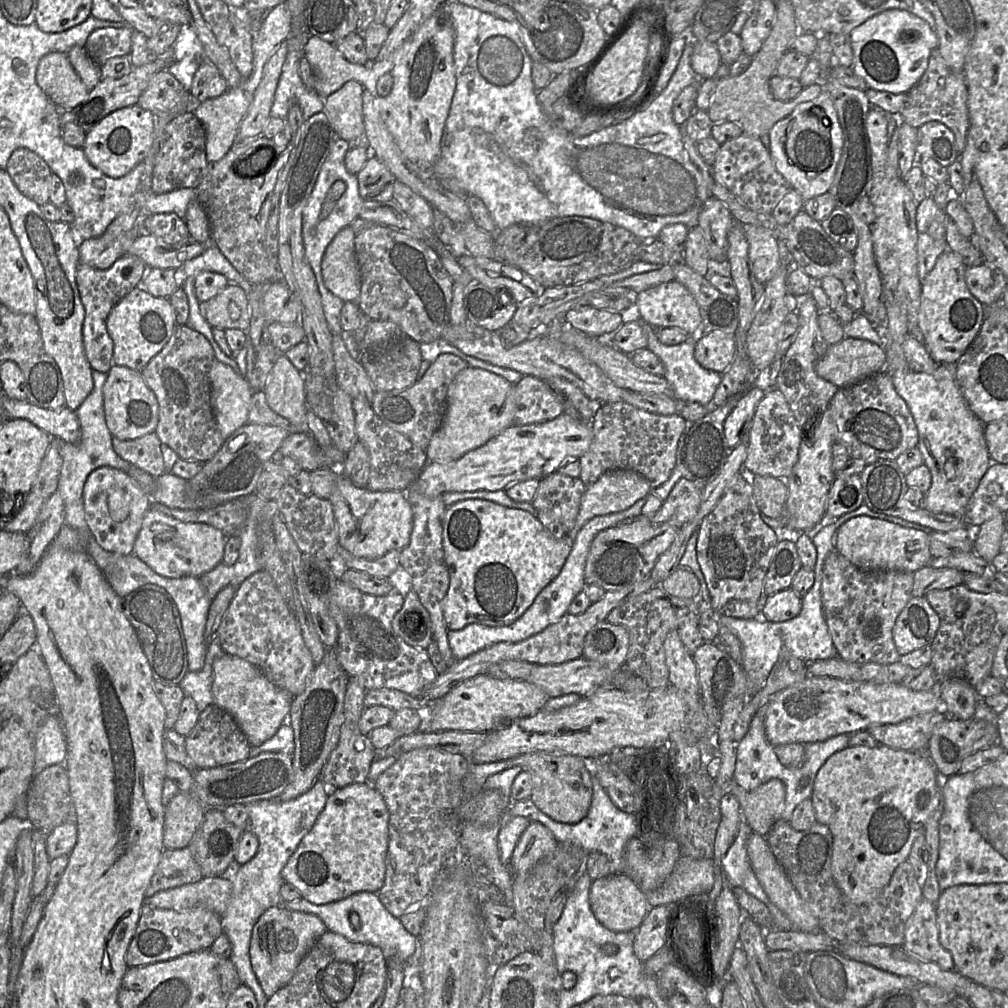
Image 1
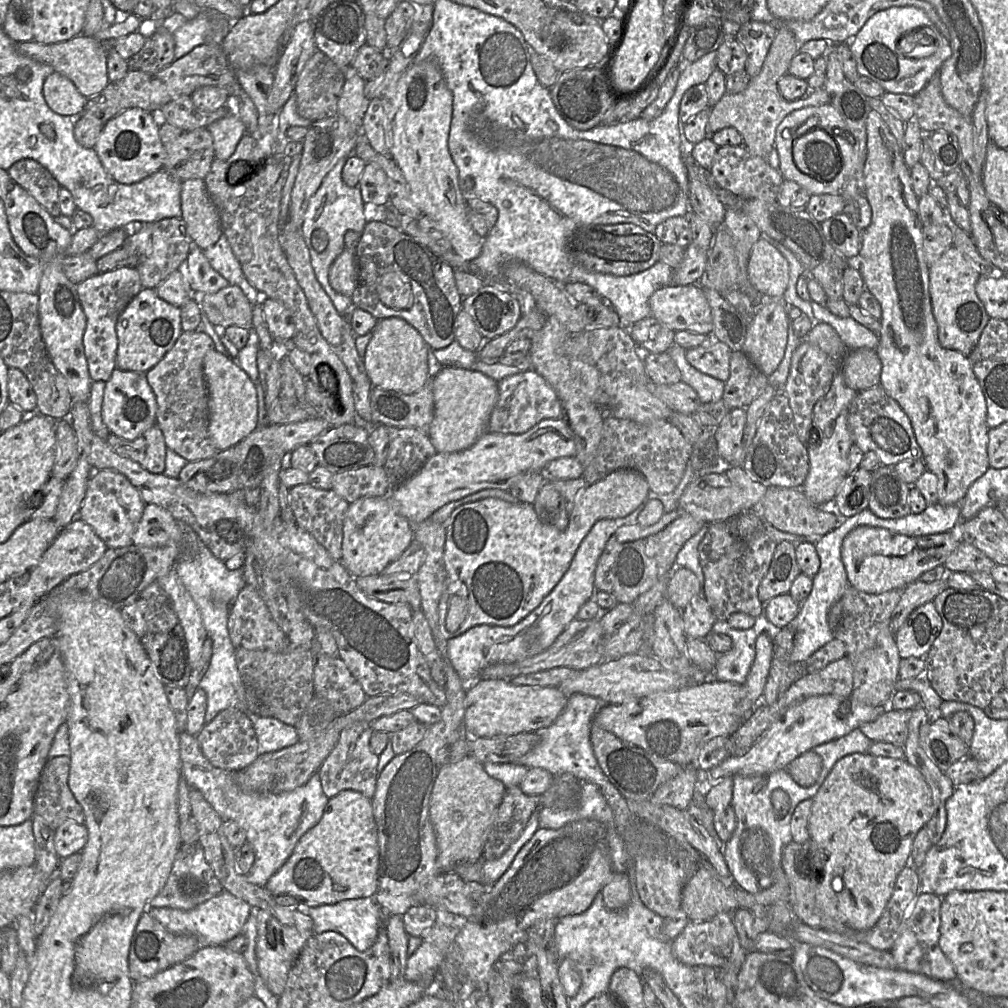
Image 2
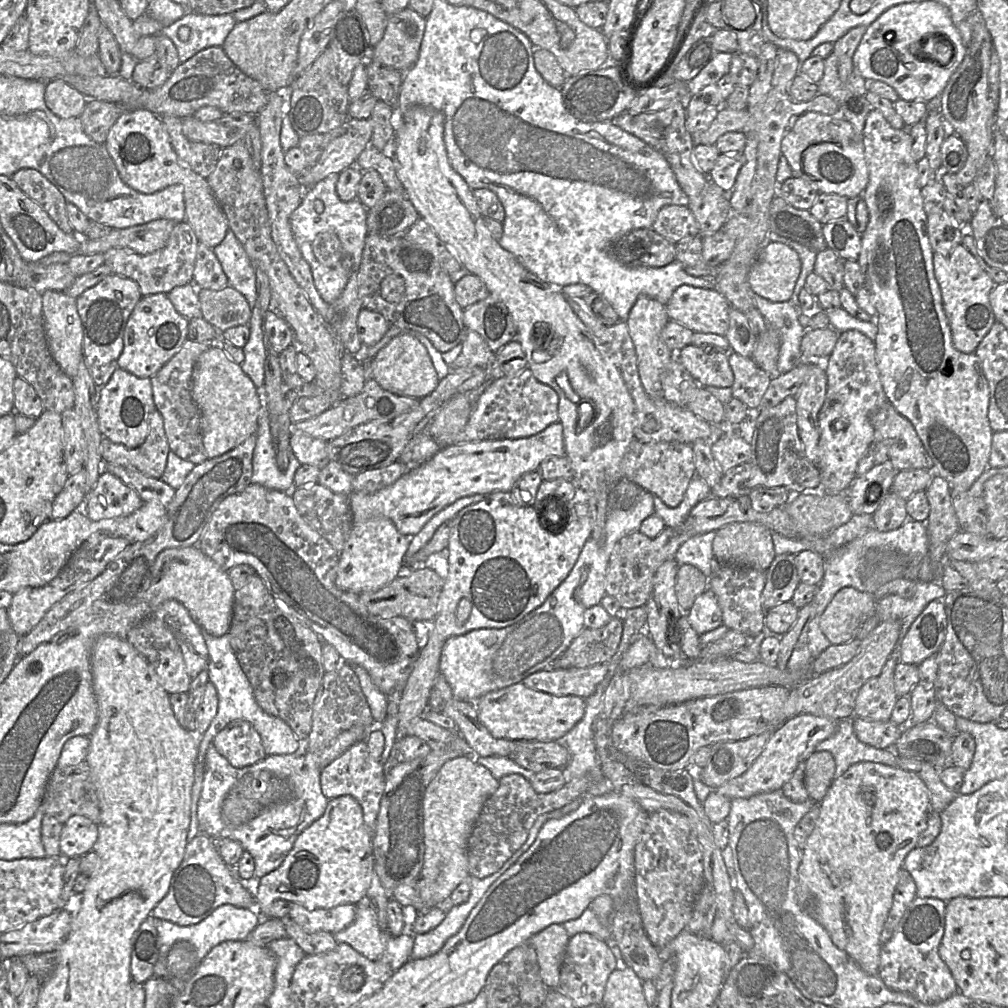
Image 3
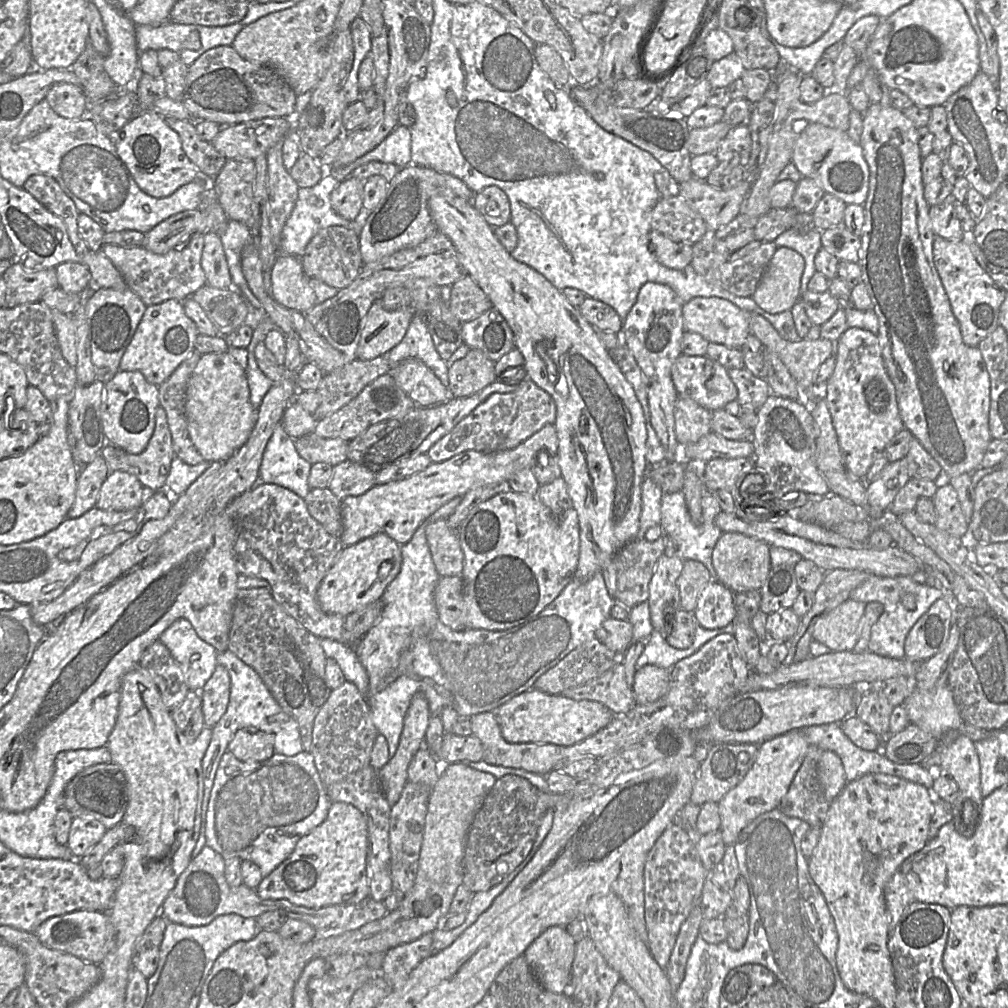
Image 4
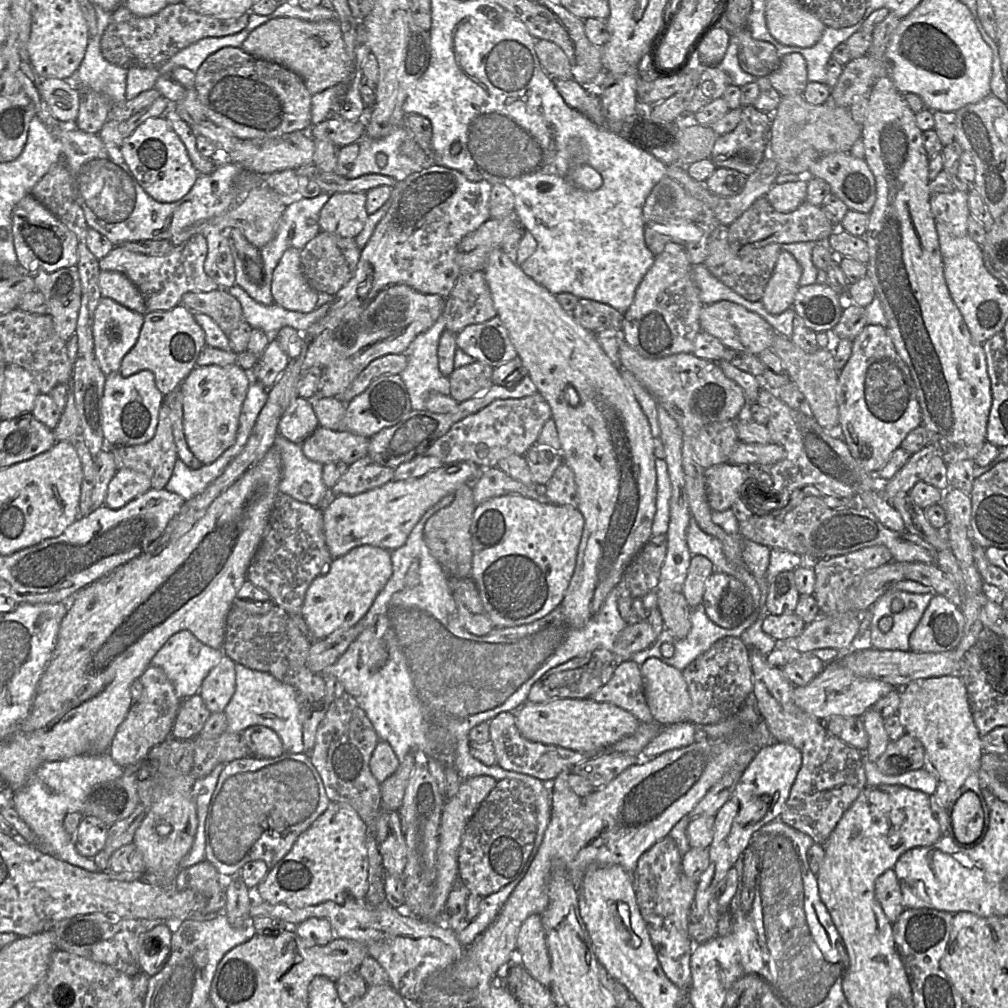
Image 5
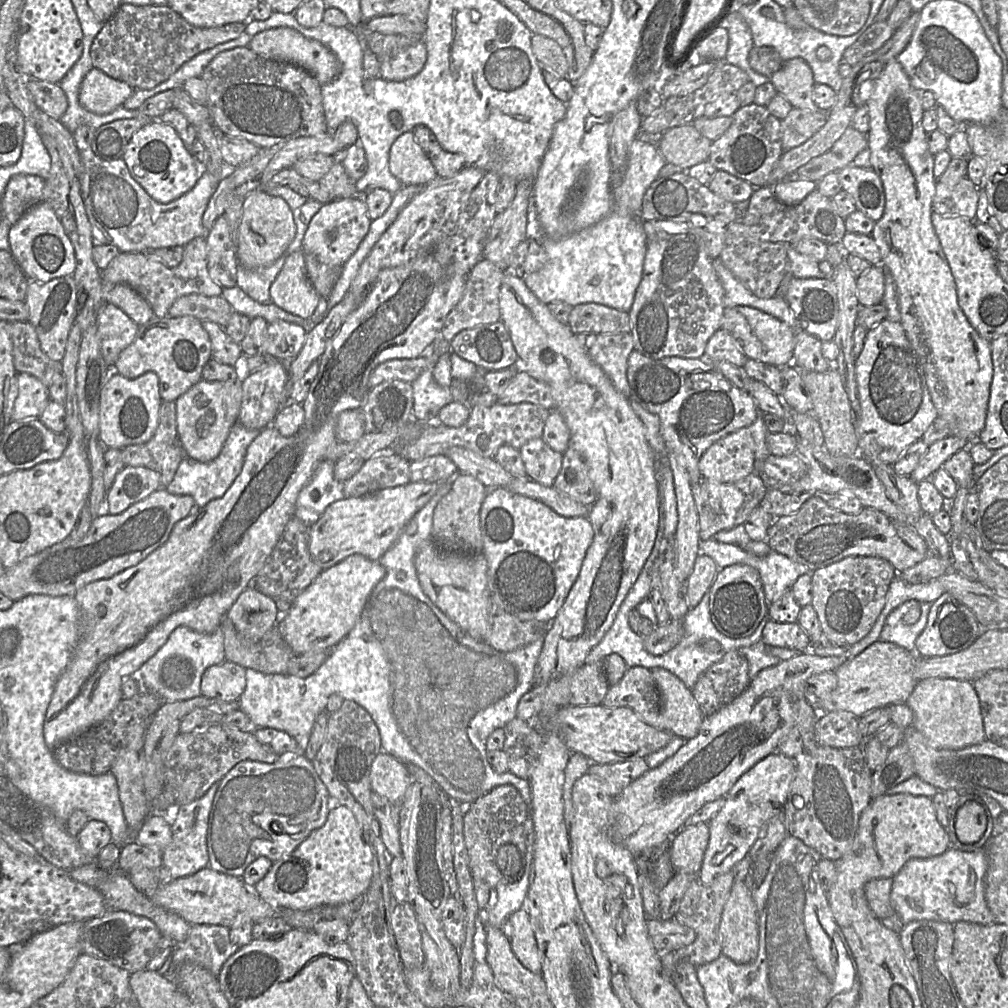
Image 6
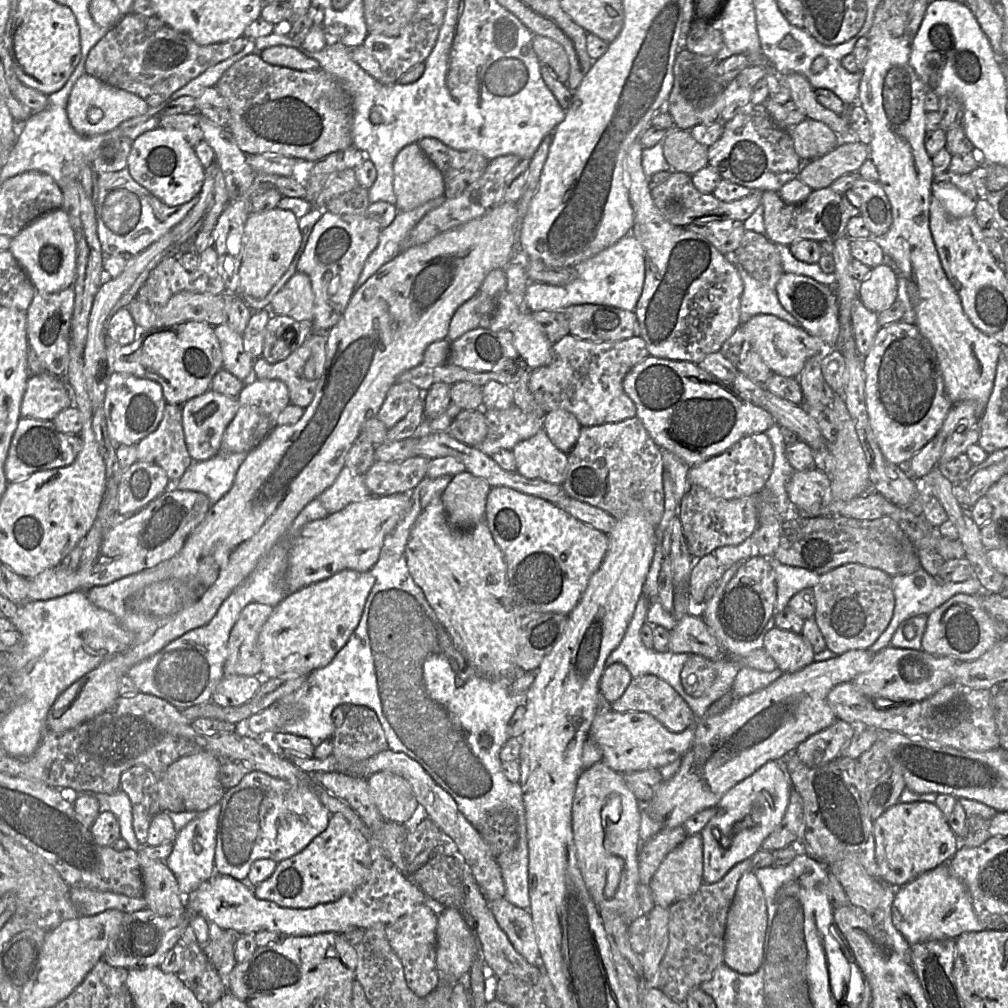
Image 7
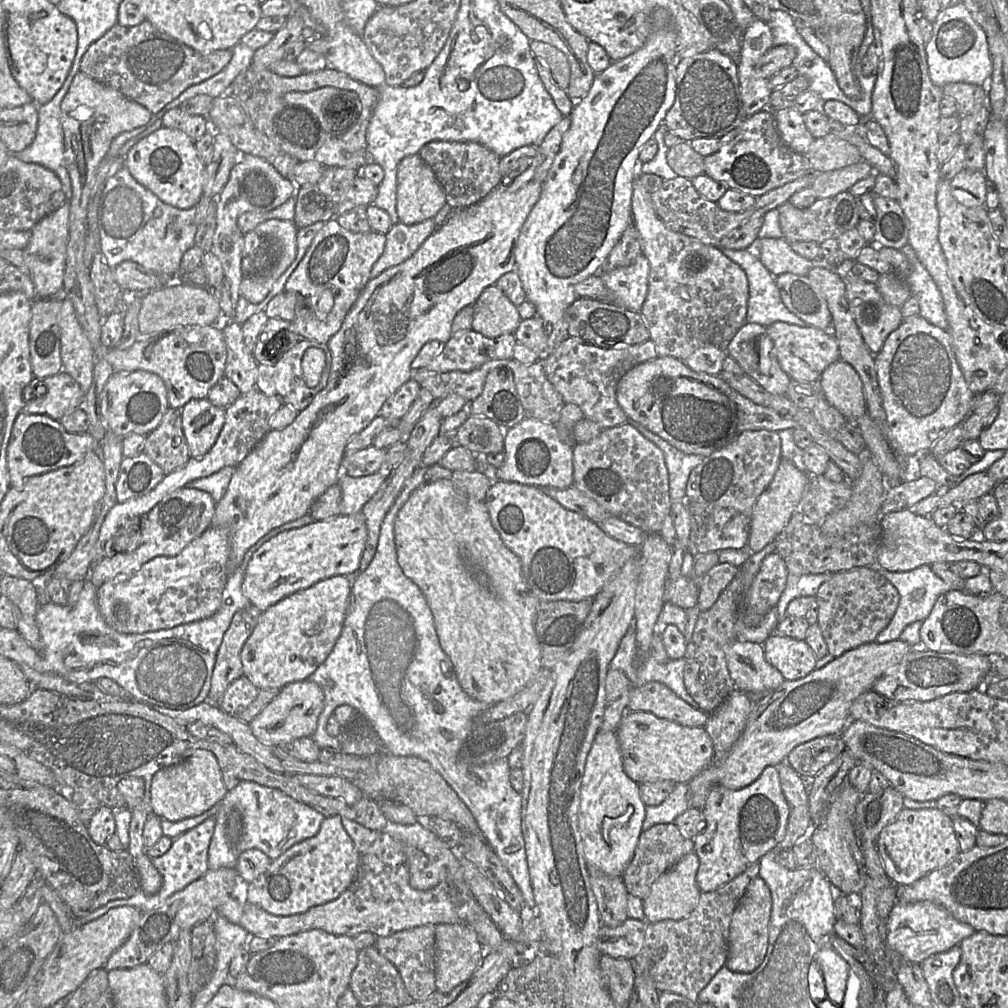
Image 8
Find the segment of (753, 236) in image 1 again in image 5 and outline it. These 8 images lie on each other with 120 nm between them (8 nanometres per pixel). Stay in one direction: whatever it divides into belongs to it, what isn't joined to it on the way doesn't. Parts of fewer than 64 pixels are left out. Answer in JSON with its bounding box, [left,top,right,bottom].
[760,250,801,314]

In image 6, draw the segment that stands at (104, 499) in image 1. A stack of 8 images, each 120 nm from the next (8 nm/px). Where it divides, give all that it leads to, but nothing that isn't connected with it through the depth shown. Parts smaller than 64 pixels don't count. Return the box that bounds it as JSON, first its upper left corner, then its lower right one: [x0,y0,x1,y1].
[105,466,161,515]

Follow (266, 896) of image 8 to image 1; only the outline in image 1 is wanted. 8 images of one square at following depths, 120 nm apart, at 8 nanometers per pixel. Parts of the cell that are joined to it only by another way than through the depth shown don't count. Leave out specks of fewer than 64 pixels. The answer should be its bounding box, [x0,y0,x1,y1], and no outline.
[249,782,389,998]

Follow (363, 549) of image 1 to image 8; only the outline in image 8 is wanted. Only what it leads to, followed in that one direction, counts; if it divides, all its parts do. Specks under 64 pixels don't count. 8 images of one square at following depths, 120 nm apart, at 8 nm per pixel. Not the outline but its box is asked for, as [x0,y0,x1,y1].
[240,576,354,690]

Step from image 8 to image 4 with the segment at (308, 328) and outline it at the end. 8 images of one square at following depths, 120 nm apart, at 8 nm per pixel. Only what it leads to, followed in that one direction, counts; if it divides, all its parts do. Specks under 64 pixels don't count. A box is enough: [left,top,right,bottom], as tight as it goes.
[331,176,364,221]

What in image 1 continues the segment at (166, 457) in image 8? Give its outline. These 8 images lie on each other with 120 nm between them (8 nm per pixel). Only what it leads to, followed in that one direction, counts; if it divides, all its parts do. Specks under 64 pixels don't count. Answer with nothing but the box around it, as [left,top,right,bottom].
[112,432,167,477]

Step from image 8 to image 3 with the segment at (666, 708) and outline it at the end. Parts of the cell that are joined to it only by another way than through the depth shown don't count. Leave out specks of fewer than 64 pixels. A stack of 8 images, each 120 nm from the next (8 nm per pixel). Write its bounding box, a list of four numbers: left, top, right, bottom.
[521,665,609,698]

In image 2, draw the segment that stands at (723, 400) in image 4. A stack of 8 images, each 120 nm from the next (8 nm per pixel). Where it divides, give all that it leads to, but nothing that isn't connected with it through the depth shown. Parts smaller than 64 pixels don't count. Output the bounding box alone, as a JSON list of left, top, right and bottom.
[686,338,732,382]

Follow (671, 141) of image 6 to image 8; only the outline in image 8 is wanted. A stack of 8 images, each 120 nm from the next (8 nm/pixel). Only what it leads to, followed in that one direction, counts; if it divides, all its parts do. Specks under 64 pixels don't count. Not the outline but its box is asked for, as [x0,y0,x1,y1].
[667,141,704,180]

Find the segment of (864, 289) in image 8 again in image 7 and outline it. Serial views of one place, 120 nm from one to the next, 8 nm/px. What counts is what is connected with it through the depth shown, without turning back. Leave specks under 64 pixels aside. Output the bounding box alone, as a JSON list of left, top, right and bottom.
[851,298,880,356]

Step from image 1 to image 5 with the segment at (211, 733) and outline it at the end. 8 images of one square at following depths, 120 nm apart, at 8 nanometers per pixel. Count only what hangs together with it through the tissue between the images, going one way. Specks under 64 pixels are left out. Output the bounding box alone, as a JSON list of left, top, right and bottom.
[242,726,285,758]

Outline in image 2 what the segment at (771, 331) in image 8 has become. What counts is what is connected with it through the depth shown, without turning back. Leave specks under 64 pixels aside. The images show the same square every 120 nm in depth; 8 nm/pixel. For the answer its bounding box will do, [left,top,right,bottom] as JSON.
[649,284,713,335]

